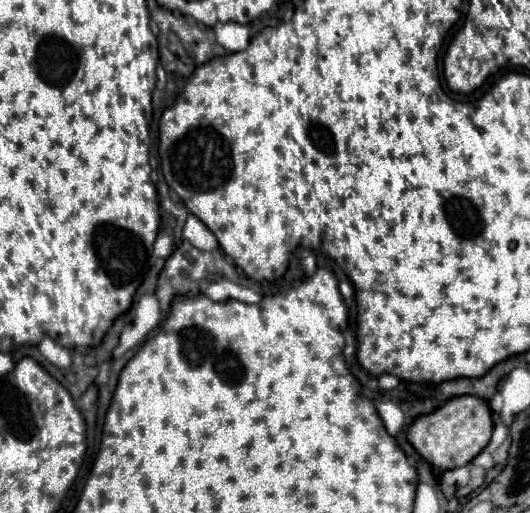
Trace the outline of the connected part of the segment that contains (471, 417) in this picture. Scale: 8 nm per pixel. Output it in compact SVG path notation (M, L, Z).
M456 396L430 414L418 416L408 428L408 442L420 452L420 456L438 470L452 470L466 466L478 456L492 436L492 412L486 400L478 396Z

